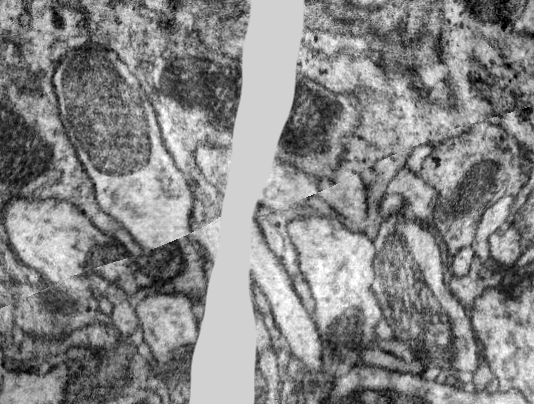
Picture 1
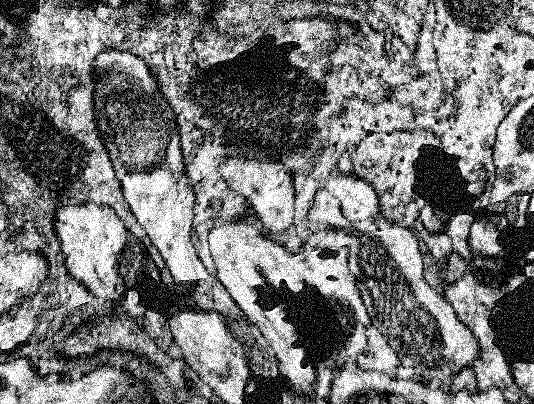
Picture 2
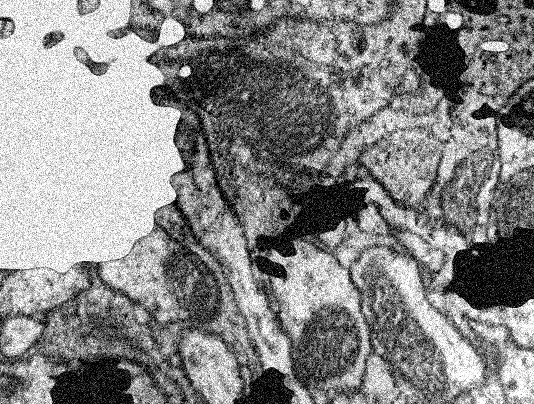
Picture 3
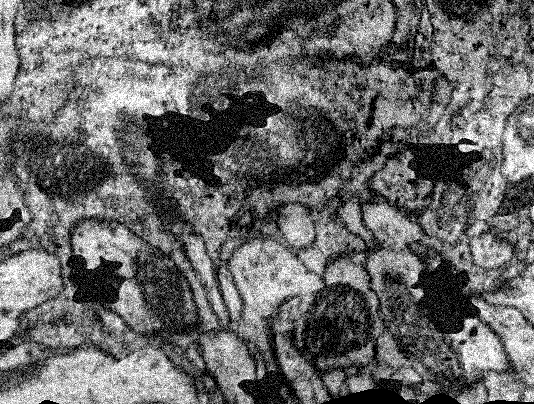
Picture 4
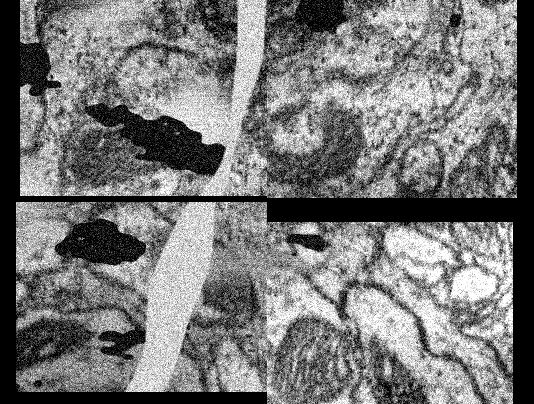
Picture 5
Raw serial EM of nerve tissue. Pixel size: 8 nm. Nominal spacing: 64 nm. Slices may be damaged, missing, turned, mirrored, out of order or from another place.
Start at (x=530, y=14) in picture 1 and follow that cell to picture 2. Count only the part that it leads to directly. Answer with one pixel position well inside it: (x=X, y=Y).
(x=527, y=24)

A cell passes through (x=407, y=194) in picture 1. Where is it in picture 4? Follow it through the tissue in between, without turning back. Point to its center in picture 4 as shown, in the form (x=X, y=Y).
(x=395, y=232)

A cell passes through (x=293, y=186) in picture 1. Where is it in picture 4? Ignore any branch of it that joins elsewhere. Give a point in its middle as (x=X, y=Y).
(x=296, y=222)

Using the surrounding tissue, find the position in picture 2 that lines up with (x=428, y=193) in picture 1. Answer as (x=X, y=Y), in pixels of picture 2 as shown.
(x=354, y=189)

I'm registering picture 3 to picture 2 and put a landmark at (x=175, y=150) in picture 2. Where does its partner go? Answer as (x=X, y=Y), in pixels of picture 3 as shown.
(x=208, y=153)

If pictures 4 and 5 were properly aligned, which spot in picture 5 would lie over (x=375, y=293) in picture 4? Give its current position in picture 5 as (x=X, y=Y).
(x=343, y=328)

